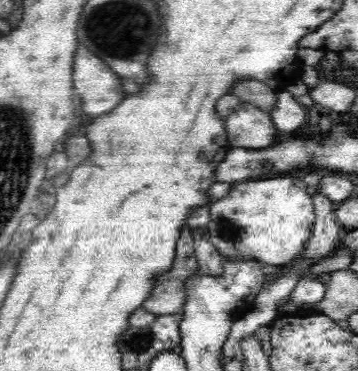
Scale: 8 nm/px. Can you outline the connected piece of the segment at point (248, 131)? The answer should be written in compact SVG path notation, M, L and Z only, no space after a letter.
M244 103L224 118L229 144L234 148L260 150L276 145L283 137L276 137L276 125L272 122L270 113L258 109L256 106Z

